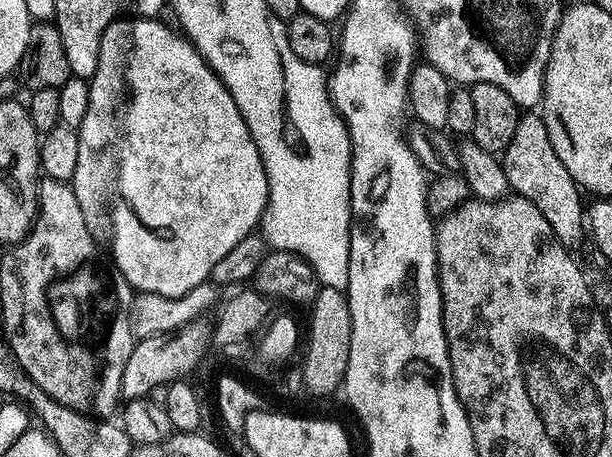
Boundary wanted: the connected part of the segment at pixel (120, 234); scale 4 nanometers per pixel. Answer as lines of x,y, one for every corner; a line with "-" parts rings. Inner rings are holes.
120,17
105,29
101,37
97,69
89,81
89,113
85,113
85,121
81,121
77,128
79,144
73,186
77,205
81,205
87,228
98,232
100,236
111,231
109,254
132,289
139,293
157,293
161,297
179,297
189,289
197,289
197,285
208,282
213,273
213,265
217,265
217,261
221,261
221,257
225,257
225,253
229,253
229,249
233,249
237,241
252,234
260,226
263,210
267,208
269,185
261,153
257,153
257,145
245,125
245,117
241,117
241,109
237,109
229,89
219,80
214,68
186,35
174,26
166,27
159,21
155,17

